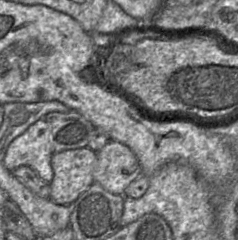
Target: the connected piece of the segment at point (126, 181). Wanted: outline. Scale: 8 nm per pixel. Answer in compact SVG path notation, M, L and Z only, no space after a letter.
M110 141L96 155L94 183L110 193L123 195L127 186L143 175L136 155L122 143Z

